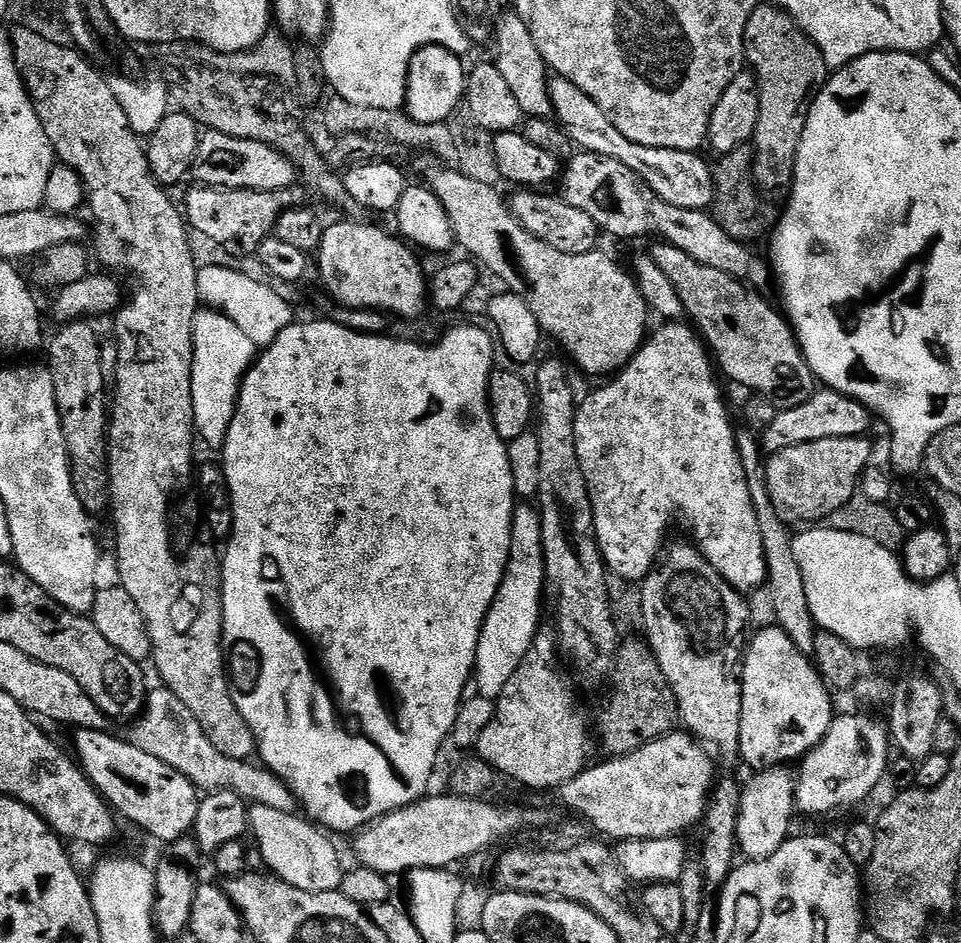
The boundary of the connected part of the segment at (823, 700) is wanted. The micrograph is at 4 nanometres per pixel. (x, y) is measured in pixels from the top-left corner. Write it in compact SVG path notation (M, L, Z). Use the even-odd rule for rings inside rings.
M779 626L771 627L764 628L757 636L755 633L751 637L742 665L744 697L739 755L744 756L745 762L752 770L778 768L791 765L791 760L799 761L822 743L834 719L833 693L825 684L824 677L820 675L820 669L806 653L794 646L794 642L790 642L788 635Z

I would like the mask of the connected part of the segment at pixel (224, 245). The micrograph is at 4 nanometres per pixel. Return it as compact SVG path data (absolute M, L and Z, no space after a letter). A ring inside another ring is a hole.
M195 186L188 192L184 204L182 200L182 212L186 217L186 223L191 231L201 231L209 238L212 245L221 247L230 256L243 258L243 256L255 257L259 253L268 237L276 230L276 220L280 217L282 205L281 197L275 192L251 192L250 190L221 190L207 186Z

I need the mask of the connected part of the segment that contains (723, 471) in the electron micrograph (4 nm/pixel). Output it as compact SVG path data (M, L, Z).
M664 322L661 328L651 333L644 344L636 352L636 356L615 378L609 379L605 388L592 390L585 401L578 404L574 438L578 450L578 462L582 466L582 474L588 483L588 493L592 499L592 517L596 527L596 541L604 559L604 566L613 577L620 580L636 580L642 582L654 571L662 553L665 551L664 539L677 520L689 532L691 543L700 549L701 554L734 586L745 594L751 594L755 588L763 589L768 578L766 566L766 550L762 546L762 534L758 530L758 514L754 514L754 502L750 498L750 486L746 482L746 470L742 470L742 458L736 445L737 429L732 429L732 420L728 417L728 404L724 401L724 392L716 381L718 368L710 355L710 349L704 343L699 332L688 322Z

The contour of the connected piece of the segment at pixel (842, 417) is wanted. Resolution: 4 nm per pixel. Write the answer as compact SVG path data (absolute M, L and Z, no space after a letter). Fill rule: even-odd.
M824 388L817 390L802 406L777 411L774 423L762 433L762 448L765 453L773 454L823 439L863 437L872 423L874 417L866 406L832 388Z

